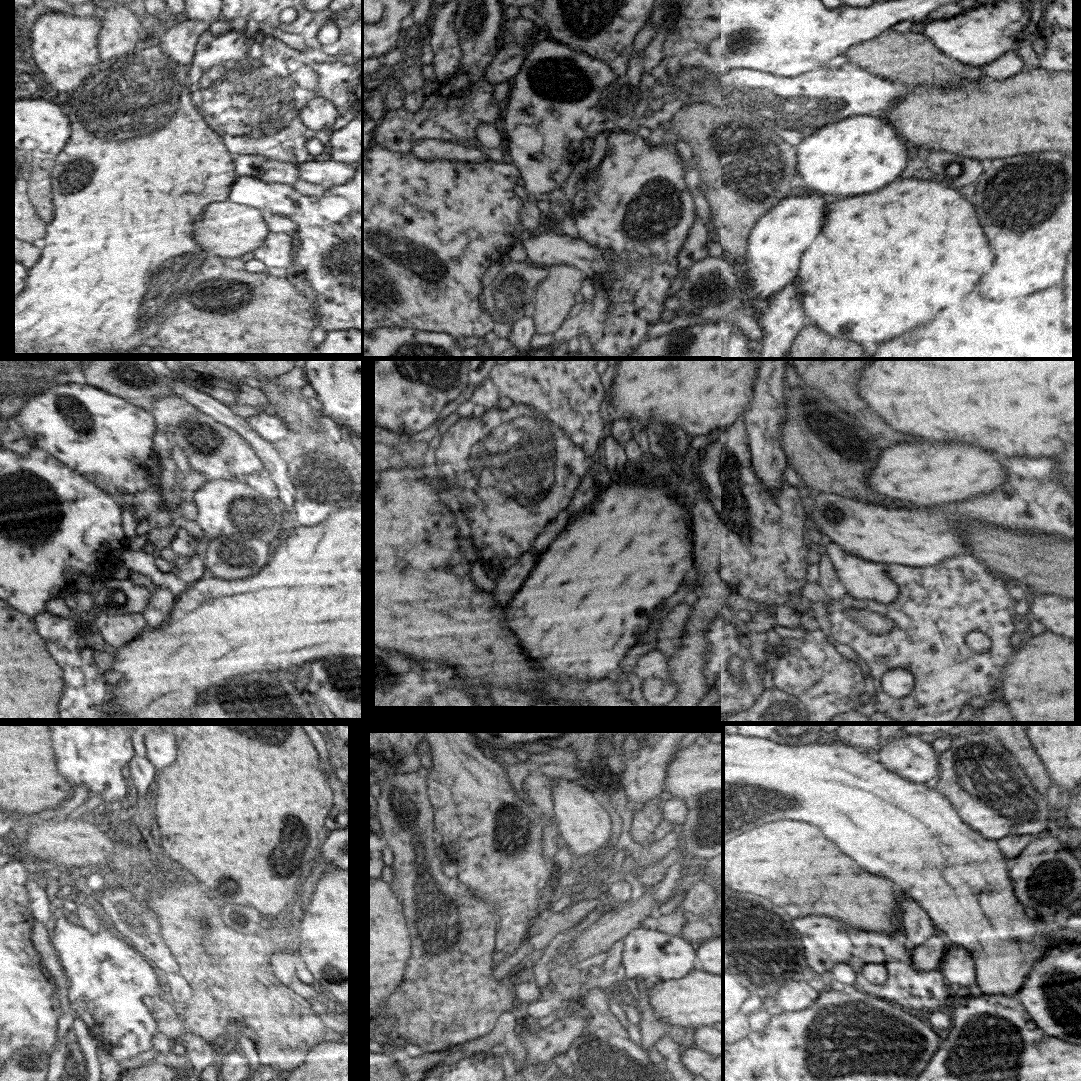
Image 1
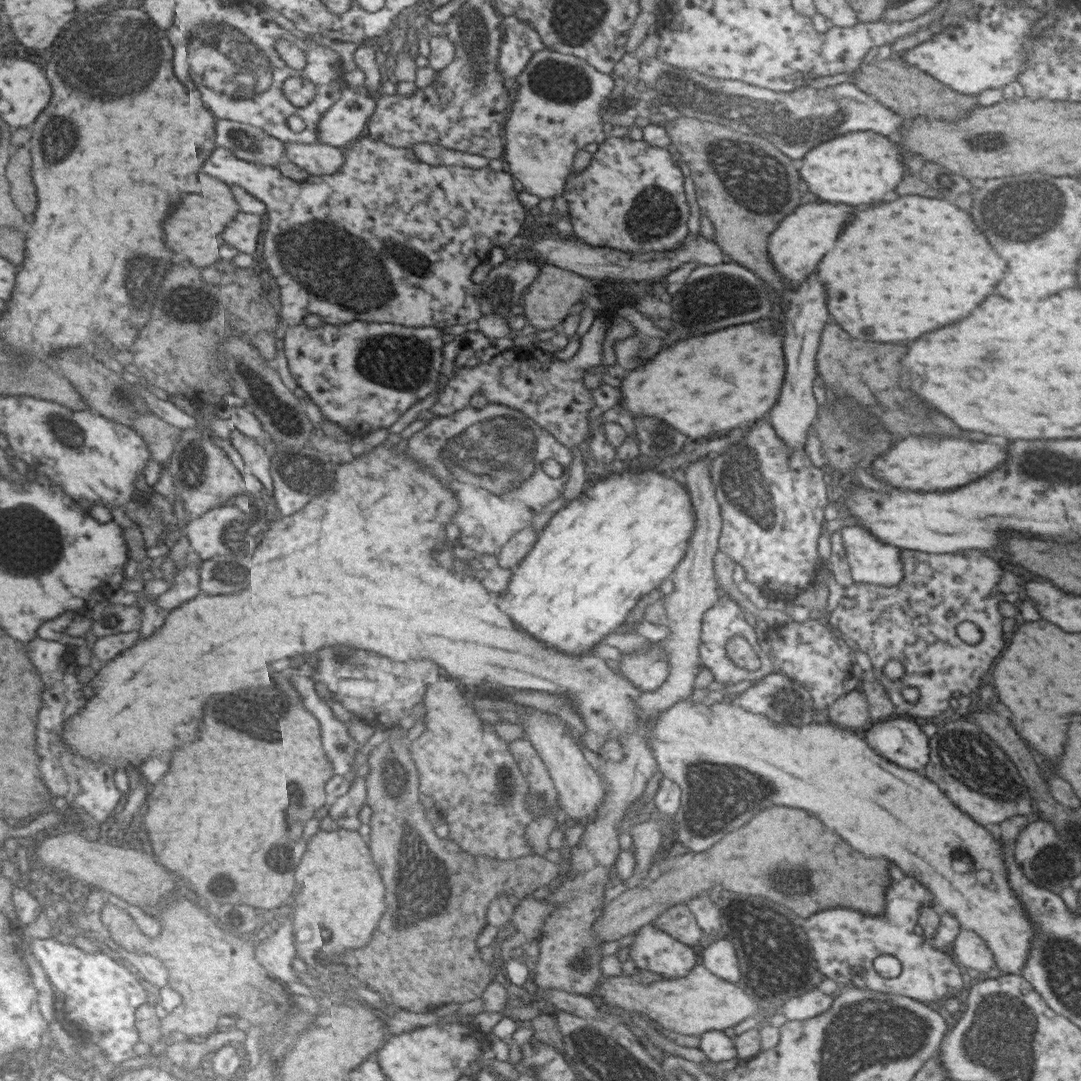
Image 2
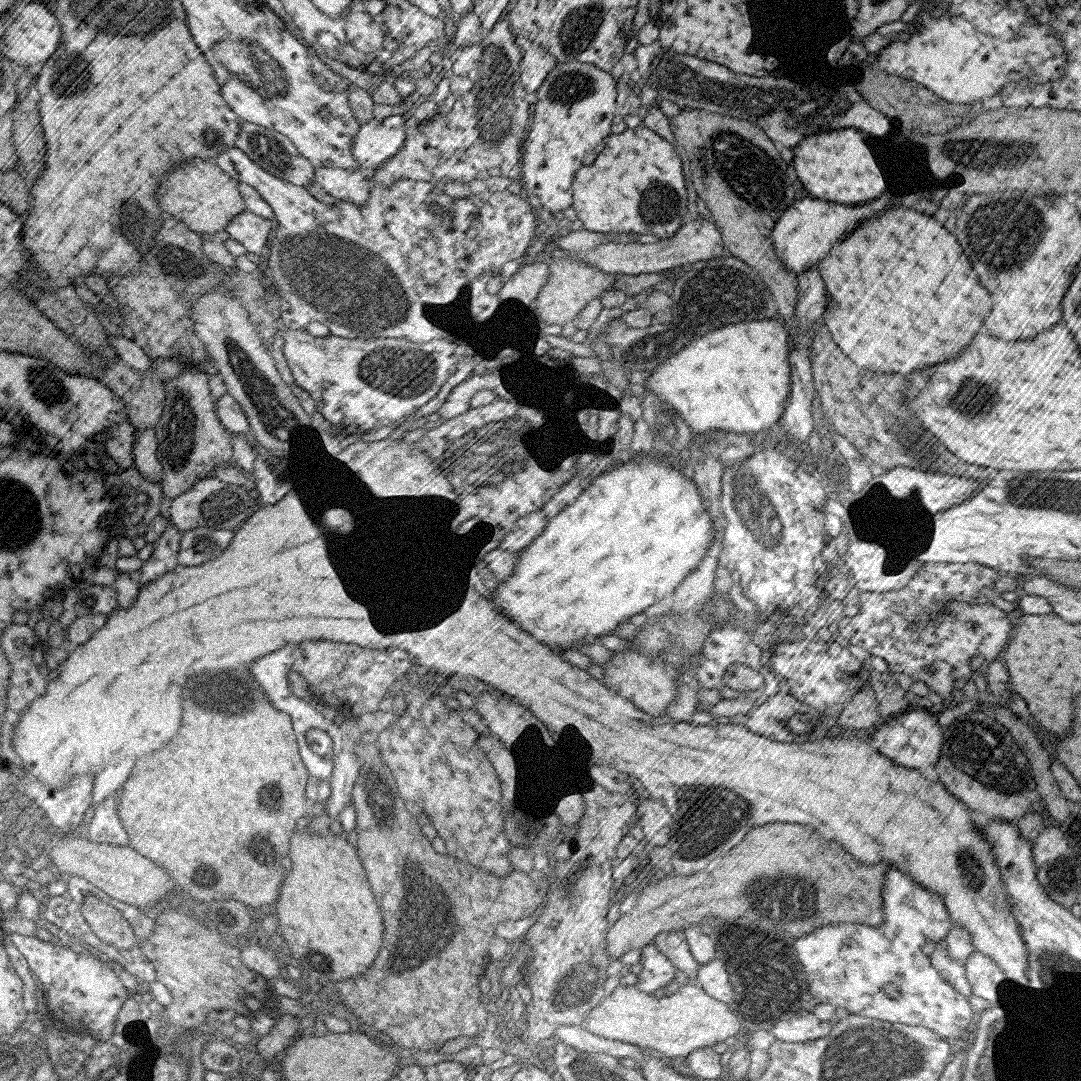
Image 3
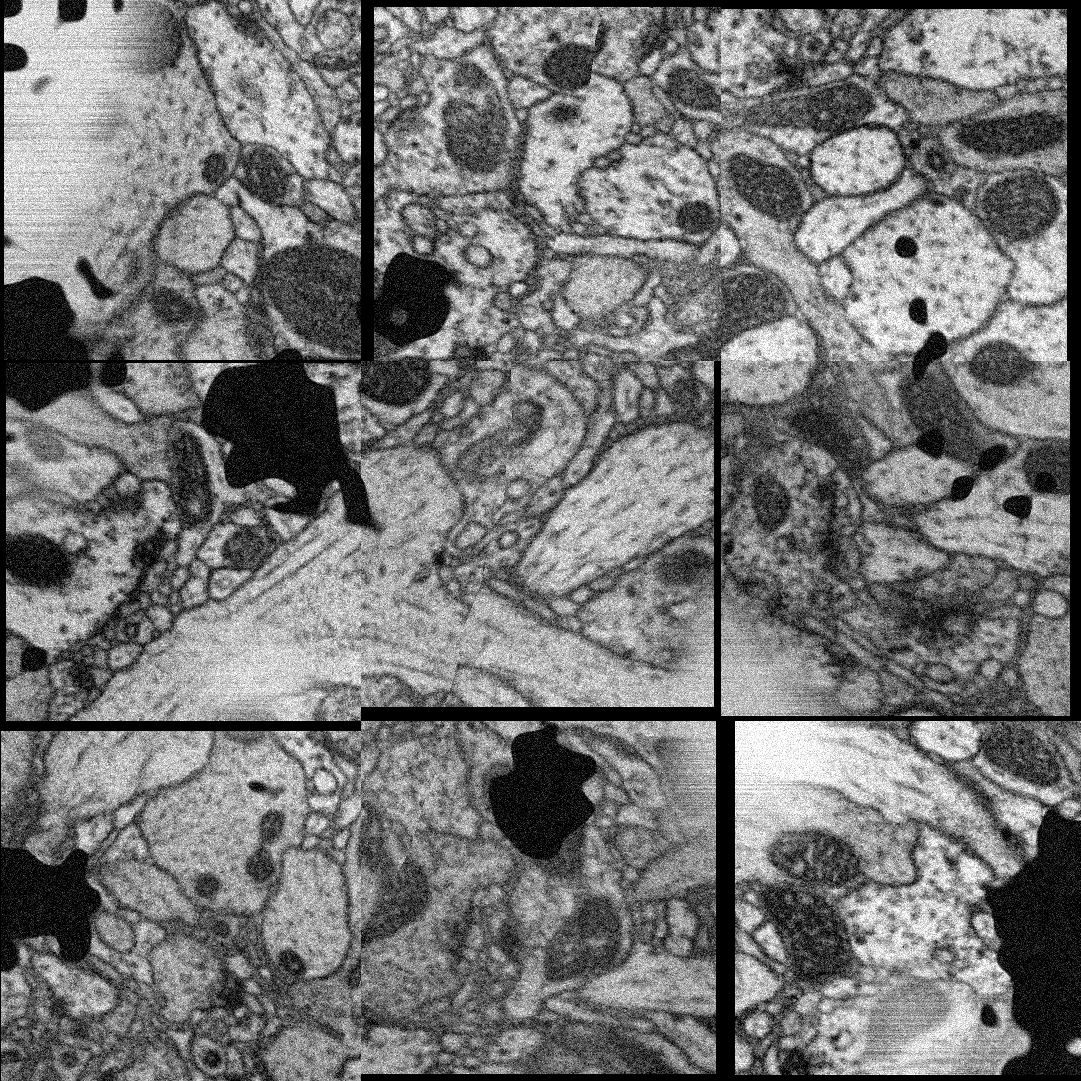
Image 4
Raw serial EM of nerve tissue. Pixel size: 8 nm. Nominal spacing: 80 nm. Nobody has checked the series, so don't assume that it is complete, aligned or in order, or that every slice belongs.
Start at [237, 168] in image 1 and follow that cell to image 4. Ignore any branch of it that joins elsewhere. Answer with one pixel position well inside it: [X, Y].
[263, 172]

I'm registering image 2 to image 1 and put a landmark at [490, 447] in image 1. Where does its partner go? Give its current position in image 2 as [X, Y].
[460, 445]

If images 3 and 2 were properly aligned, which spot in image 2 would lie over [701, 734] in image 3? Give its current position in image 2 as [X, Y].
[705, 708]

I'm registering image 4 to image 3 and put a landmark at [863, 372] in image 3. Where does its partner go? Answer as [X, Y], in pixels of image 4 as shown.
[880, 354]

